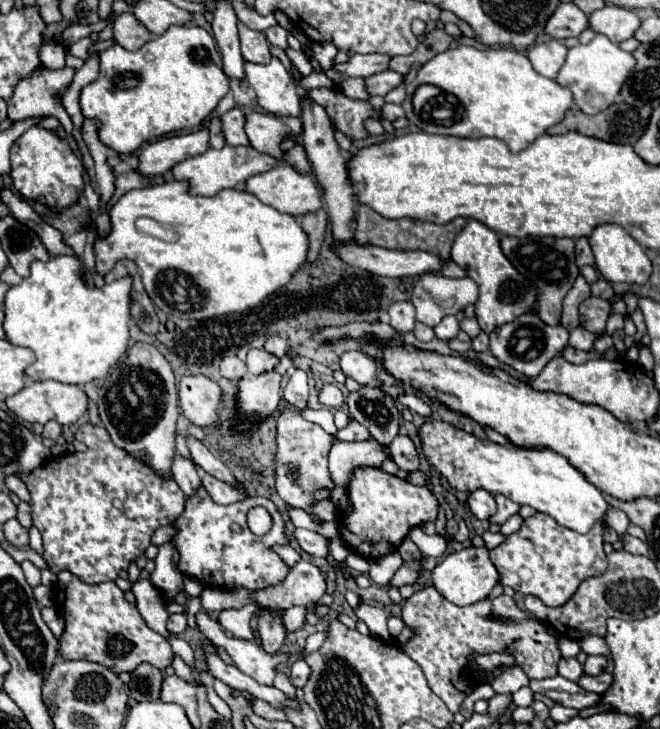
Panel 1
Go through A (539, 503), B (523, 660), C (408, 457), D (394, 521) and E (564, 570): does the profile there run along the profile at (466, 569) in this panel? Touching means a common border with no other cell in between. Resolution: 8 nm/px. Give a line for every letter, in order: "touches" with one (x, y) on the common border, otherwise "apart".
A: apart
B: touches (452, 601)
C: apart
D: apart
E: touches (492, 562)

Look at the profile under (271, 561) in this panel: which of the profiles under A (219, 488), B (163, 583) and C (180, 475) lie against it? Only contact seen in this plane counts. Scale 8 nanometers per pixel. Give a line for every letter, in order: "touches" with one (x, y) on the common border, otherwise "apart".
A: touches (219, 503)
B: touches (177, 557)
C: touches (195, 493)

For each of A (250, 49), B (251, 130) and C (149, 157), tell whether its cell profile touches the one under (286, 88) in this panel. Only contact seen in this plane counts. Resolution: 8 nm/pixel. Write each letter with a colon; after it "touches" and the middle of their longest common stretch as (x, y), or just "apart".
A: touches (259, 63)
B: touches (267, 113)
C: apart

